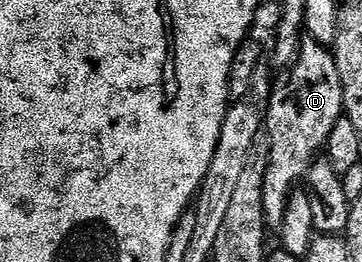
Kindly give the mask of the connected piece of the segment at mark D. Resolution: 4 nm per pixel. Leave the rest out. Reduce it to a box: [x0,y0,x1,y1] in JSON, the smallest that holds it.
[262,38,345,230]

